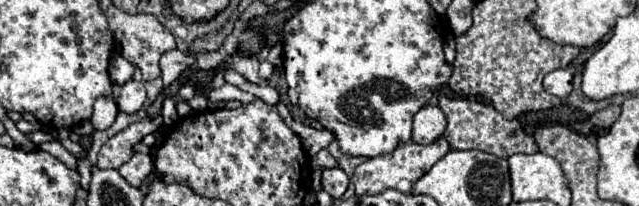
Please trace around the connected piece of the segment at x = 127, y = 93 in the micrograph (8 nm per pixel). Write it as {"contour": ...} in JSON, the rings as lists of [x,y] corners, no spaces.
{"contour":[[[128,81],[122,85],[120,97],[118,97],[118,109],[124,113],[136,113],[142,109],[146,101],[146,89],[140,81]]]}

